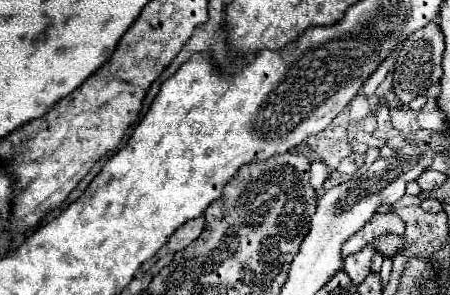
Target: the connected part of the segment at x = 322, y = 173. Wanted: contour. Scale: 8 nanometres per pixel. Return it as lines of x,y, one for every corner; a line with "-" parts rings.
314,161
310,168
310,182
312,186
318,190
322,188
322,184
328,180
328,166
322,162

